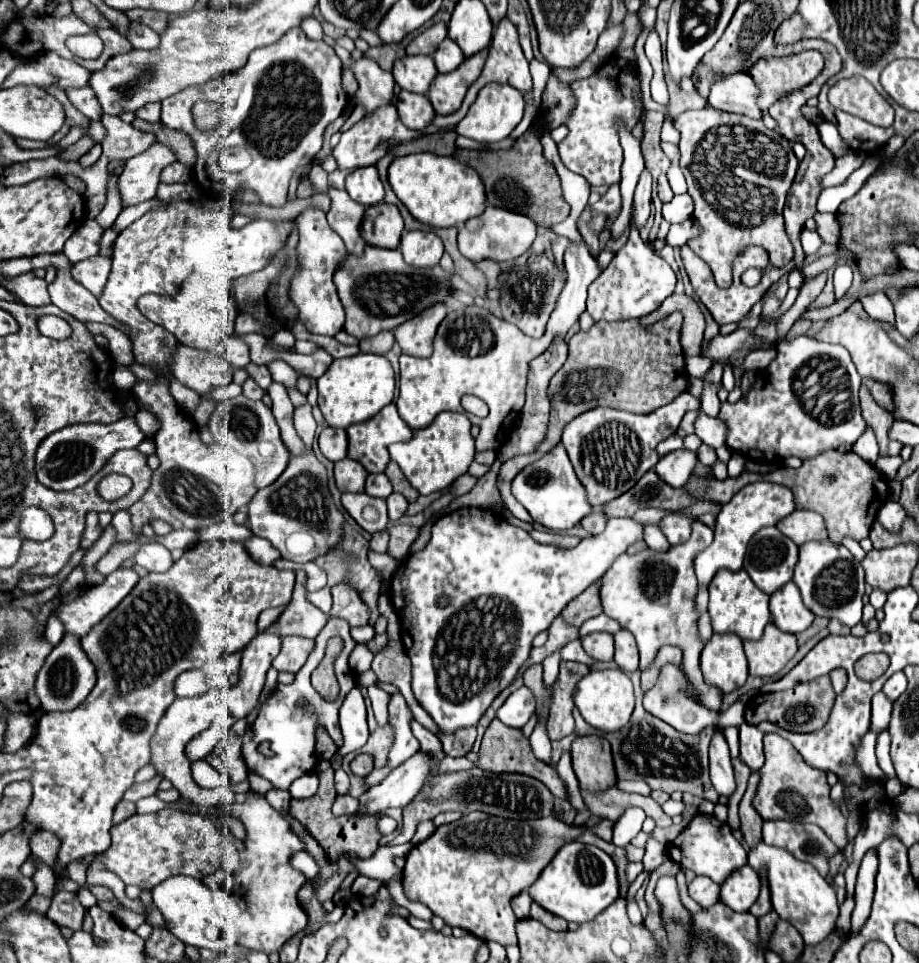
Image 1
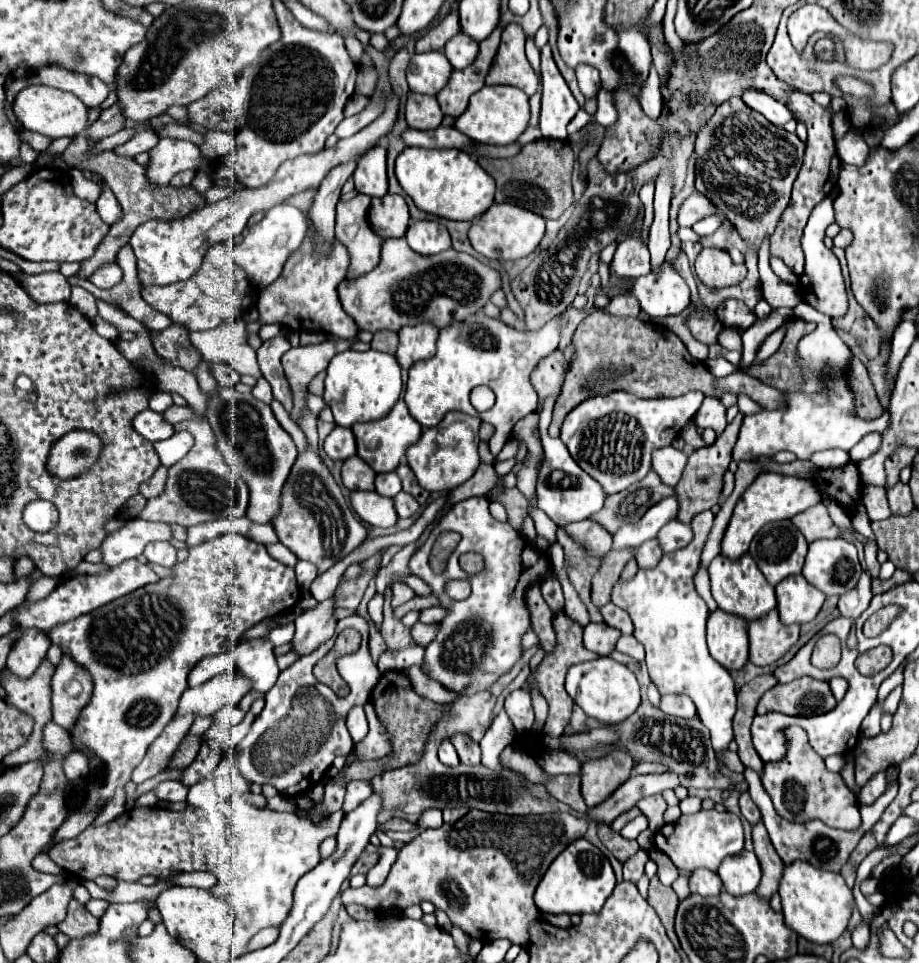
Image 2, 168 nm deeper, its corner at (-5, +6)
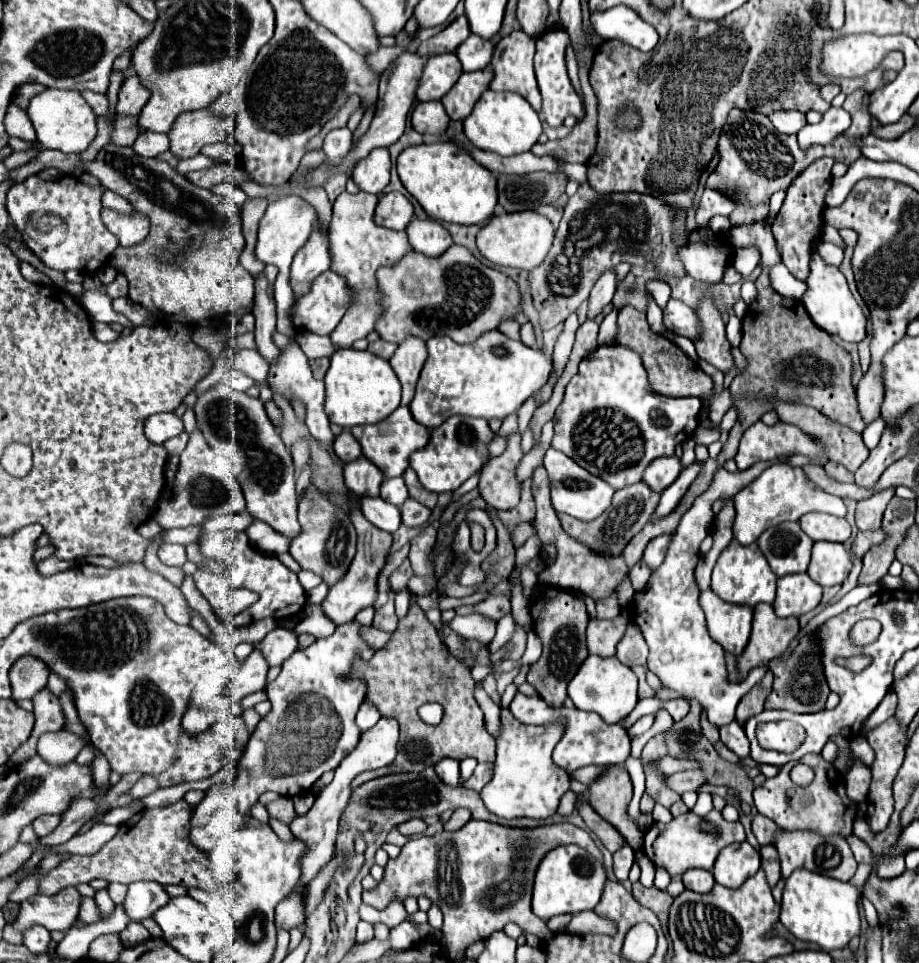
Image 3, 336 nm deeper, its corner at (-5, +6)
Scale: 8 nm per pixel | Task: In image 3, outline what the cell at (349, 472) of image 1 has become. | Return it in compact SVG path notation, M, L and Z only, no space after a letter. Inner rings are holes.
M360 457L344 465L346 487L352 489L356 497L378 497L382 479L384 479L382 471L366 457Z

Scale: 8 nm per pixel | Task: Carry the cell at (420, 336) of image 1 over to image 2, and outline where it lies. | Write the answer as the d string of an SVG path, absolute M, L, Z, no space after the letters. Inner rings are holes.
M420 323L420 325L406 325L398 331L400 345L396 351L396 359L400 367L408 369L412 363L420 359L430 359L436 355L436 341L438 341L438 327L434 323Z

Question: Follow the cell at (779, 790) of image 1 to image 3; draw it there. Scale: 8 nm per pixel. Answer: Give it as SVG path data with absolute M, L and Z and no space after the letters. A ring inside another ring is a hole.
M804 755L800 761L786 763L780 773L772 779L768 779L762 787L754 789L754 805L760 815L766 815L772 819L780 829L786 831L816 831L820 835L842 835L848 837L852 833L852 823L856 819L856 803L852 803L852 811L848 811L848 797L844 793L844 783L842 775L836 773L834 765L824 761L822 755ZM796 763L810 765L814 771L814 781L808 787L798 787L790 779L790 769Z

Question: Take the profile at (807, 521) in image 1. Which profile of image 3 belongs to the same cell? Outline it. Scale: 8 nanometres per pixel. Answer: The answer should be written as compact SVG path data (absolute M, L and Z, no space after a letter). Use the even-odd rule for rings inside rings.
M808 513L800 519L802 529L812 541L848 541L850 525L846 519L828 515L828 513Z

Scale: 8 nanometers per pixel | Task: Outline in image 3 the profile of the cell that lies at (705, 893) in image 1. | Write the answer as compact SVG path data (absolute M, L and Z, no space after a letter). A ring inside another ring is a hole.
M688 869L682 873L682 883L686 889L692 889L696 893L708 893L714 887L714 877L712 871L706 869Z

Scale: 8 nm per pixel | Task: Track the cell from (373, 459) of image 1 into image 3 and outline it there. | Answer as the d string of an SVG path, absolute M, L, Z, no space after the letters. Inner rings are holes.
M400 405L386 421L378 425L352 427L352 435L362 445L364 457L368 457L386 477L400 477L410 465L410 455L418 449L424 449L430 441L430 431L424 425L416 423L410 409L404 405Z

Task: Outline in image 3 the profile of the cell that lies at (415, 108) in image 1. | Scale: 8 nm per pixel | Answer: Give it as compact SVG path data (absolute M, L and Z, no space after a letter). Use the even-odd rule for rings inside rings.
M440 101L418 103L412 113L412 127L422 135L444 135L450 117Z

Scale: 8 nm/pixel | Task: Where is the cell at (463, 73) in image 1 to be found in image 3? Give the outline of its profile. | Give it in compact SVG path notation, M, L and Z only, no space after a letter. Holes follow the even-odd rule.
M490 67L474 73L464 73L460 77L460 83L456 83L456 87L452 87L452 91L448 91L448 95L442 99L448 117L454 121L466 119L472 113L476 101L488 89L492 77L494 73Z

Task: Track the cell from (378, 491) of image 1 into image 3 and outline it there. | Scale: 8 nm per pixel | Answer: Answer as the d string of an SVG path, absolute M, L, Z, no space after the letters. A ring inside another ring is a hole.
M402 477L384 479L382 489L380 489L380 497L386 499L388 503L400 507L400 505L408 499L408 489L406 489L406 485L404 485L404 479L402 479Z

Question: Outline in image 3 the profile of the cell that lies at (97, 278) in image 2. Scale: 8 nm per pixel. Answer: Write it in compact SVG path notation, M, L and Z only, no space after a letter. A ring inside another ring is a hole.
M118 275L108 287L106 293L114 299L114 297L126 297L128 295L128 281L124 279L124 275Z

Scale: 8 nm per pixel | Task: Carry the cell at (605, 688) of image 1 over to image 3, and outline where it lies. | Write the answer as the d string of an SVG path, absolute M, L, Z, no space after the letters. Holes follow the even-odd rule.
M590 655L574 679L568 683L568 695L574 701L574 705L582 711L594 711L598 713L606 723L620 723L628 717L628 713L638 703L638 679L632 673L632 669L624 663L620 663L616 657L598 657Z

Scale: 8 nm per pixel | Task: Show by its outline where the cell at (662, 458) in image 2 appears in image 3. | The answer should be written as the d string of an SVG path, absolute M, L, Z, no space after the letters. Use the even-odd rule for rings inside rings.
M664 457L664 459L654 459L648 465L648 471L644 471L644 483L656 491L662 493L672 481L676 481L676 477L680 475L682 465L678 457Z

